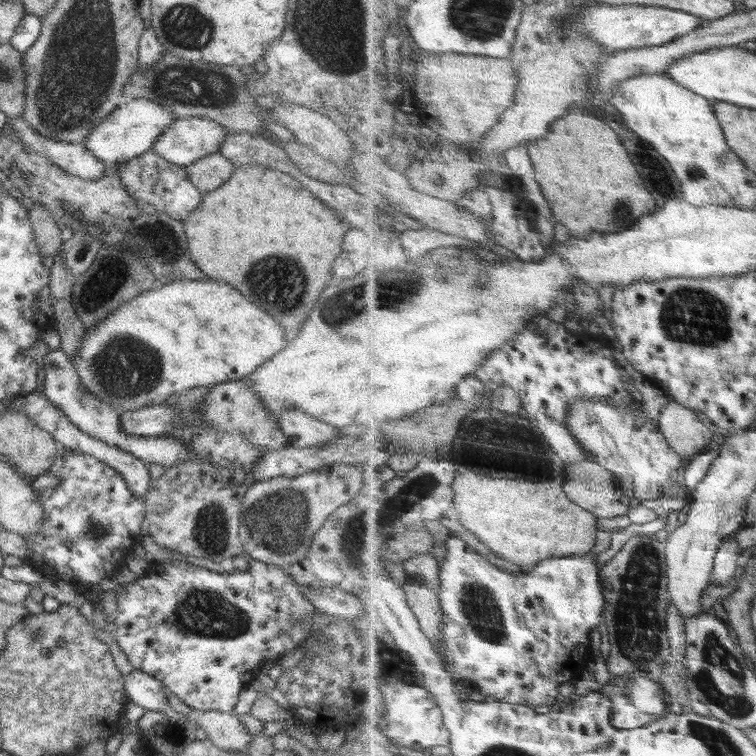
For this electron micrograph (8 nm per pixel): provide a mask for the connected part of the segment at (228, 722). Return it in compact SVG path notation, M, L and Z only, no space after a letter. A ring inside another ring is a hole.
M192 709L187 717L198 727L203 728L207 733L207 738L218 748L248 752L248 743L252 740L251 735L234 712Z

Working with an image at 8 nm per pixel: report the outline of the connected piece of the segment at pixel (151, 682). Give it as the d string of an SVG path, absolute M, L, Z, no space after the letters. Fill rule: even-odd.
M138 669L124 675L124 688L130 702L147 710L162 711L168 707L167 692L159 680Z

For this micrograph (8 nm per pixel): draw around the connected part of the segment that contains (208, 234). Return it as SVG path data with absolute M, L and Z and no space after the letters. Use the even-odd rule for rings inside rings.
M258 164L235 168L224 184L204 193L200 205L184 220L184 232L188 237L188 251L192 262L208 278L228 282L244 296L248 296L248 300L276 314L276 320L280 320L286 330L296 328L308 318L308 312L312 310L320 292L330 282L330 266L342 251L340 246L344 234L350 228L349 223L346 224L328 206L314 198L312 192L306 190L296 178Z

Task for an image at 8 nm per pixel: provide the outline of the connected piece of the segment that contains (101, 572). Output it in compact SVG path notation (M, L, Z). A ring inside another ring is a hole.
M80 452L62 453L44 474L33 479L32 489L45 509L45 522L38 535L24 537L34 554L26 556L23 563L45 569L50 581L63 580L63 574L67 575L78 590L100 584L102 579L114 578L130 556L129 550L142 539L140 527L144 526L146 513L144 501L133 496L124 477L96 457Z

